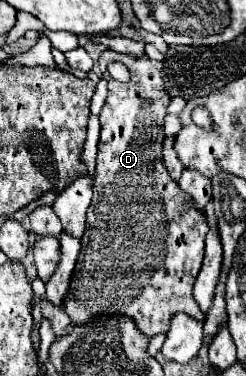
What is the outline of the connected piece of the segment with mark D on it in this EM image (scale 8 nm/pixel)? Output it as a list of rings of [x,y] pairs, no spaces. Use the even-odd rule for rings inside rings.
[[[105,50],[99,56],[99,68],[103,78],[109,82],[109,96],[99,114],[101,138],[93,202],[87,210],[87,228],[81,238],[81,252],[77,258],[77,266],[73,270],[73,278],[69,280],[67,298],[63,298],[61,308],[71,318],[71,326],[81,326],[101,314],[125,314],[133,318],[133,322],[137,322],[137,328],[143,334],[165,334],[169,330],[169,318],[175,312],[185,312],[195,320],[205,320],[197,302],[193,300],[191,290],[201,268],[205,234],[209,232],[209,226],[205,214],[197,212],[191,200],[179,190],[177,182],[169,178],[161,158],[163,118],[167,114],[167,104],[171,100],[171,96],[165,92],[161,78],[163,64],[153,60],[151,70],[151,60],[147,60],[147,56],[141,58]],[[111,62],[123,62],[129,68],[131,80],[127,84],[117,82],[109,76],[107,64]]]

